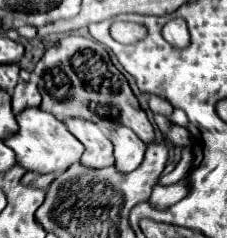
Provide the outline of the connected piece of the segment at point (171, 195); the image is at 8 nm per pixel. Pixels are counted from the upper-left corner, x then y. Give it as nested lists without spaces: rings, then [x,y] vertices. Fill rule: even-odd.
[[[188,178],[180,180],[178,184],[172,184],[172,186],[160,186],[160,184],[154,184],[152,188],[152,196],[150,196],[150,202],[158,208],[168,208],[172,206],[176,200],[180,200],[182,196],[188,194]]]

